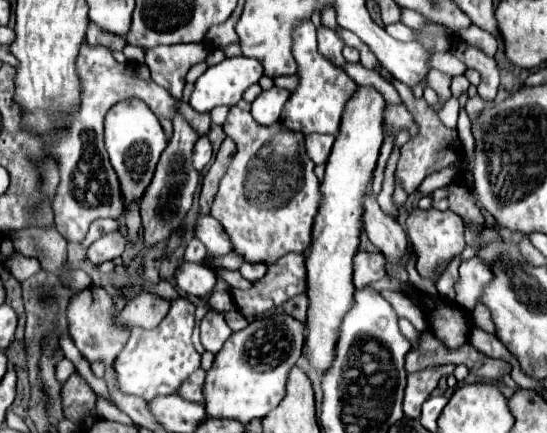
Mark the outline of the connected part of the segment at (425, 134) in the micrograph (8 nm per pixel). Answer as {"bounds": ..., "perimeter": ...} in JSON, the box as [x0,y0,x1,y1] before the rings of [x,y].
{"bounds":[392,82,470,194],"perimeter":[[[392,82],[394,88],[400,92],[402,100],[404,100],[404,106],[410,110],[410,114],[414,116],[414,122],[418,126],[418,132],[416,136],[412,136],[400,150],[400,160],[398,160],[398,166],[396,166],[396,178],[402,182],[404,190],[408,194],[416,192],[416,188],[420,186],[420,182],[434,174],[434,172],[440,172],[444,168],[454,168],[458,172],[458,176],[466,176],[468,170],[470,170],[470,156],[466,154],[460,138],[458,138],[458,132],[452,130],[452,128],[446,128],[440,118],[436,116],[436,112],[426,104],[424,98],[416,100],[412,90],[408,86],[402,86],[402,82]]]}

